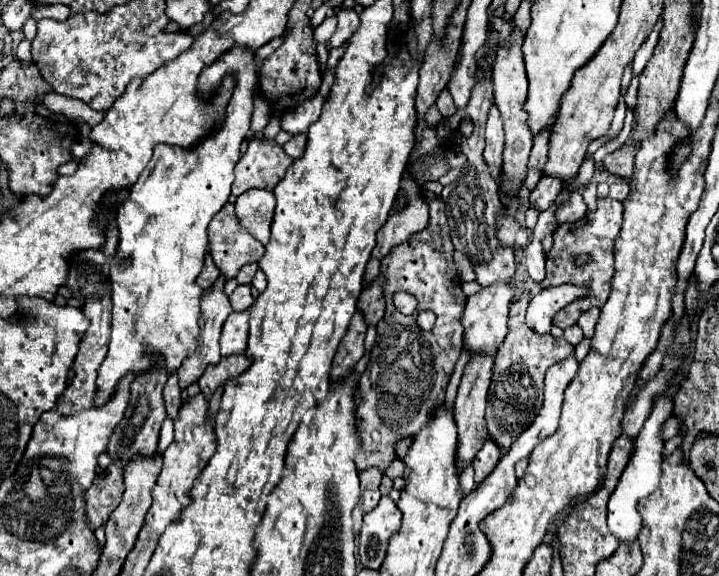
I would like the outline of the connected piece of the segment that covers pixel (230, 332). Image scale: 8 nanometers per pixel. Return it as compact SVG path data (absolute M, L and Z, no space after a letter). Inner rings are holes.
M233 311L221 331L221 355L243 353L247 347L247 323L251 319L251 311Z

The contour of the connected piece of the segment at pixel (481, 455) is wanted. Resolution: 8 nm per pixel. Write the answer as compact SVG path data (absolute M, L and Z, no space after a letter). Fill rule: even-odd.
M487 439L483 449L477 453L475 461L473 461L473 469L475 469L475 483L481 483L489 473L491 467L495 467L495 463L499 461L501 449L493 439Z

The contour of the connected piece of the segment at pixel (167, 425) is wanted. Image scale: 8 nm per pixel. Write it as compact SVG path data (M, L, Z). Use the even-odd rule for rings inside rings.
M166 418L161 426L159 447L157 447L157 451L161 451L161 453L169 447L169 443L171 443L171 439L173 439L173 423L175 423L175 421Z

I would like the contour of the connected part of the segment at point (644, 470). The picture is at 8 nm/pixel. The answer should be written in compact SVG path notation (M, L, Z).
M677 369L671 379L667 379L667 389L663 393L659 393L653 401L653 409L651 409L651 415L647 417L639 437L635 439L635 449L631 453L631 459L609 499L609 517L607 517L607 525L611 529L611 533L619 539L619 543L623 545L631 545L637 541L641 529L643 529L643 519L637 511L637 503L641 497L647 497L651 495L657 487L659 487L659 479L661 479L661 465L663 465L663 447L665 447L665 441L663 441L663 425L665 421L673 415L675 411L675 395L679 393L683 381L687 379L687 373Z

